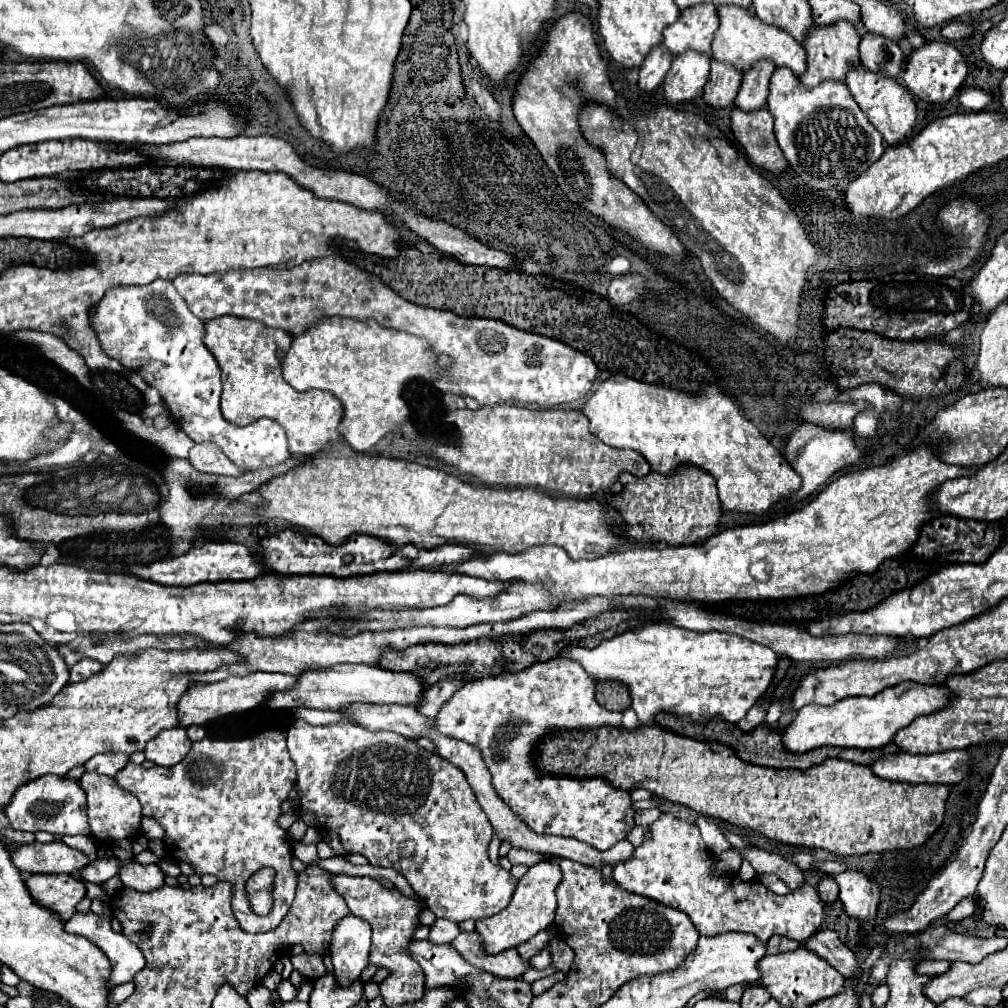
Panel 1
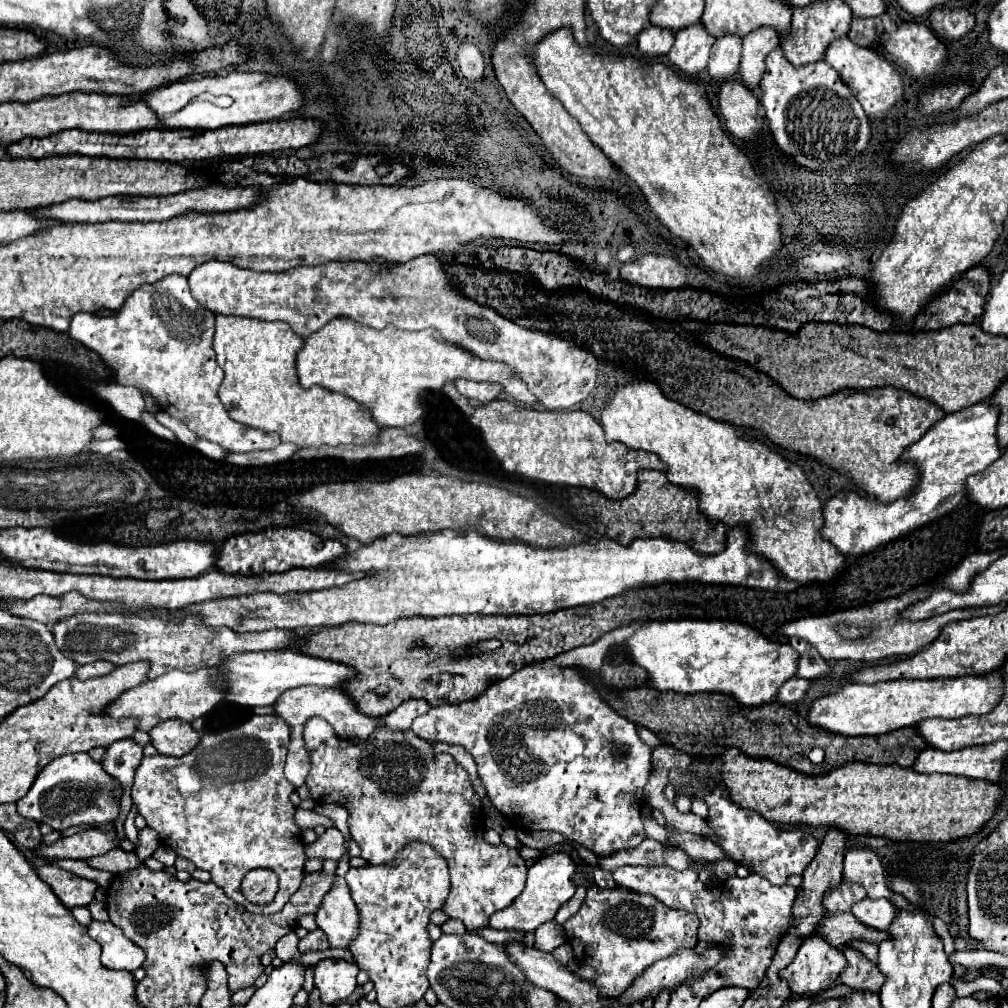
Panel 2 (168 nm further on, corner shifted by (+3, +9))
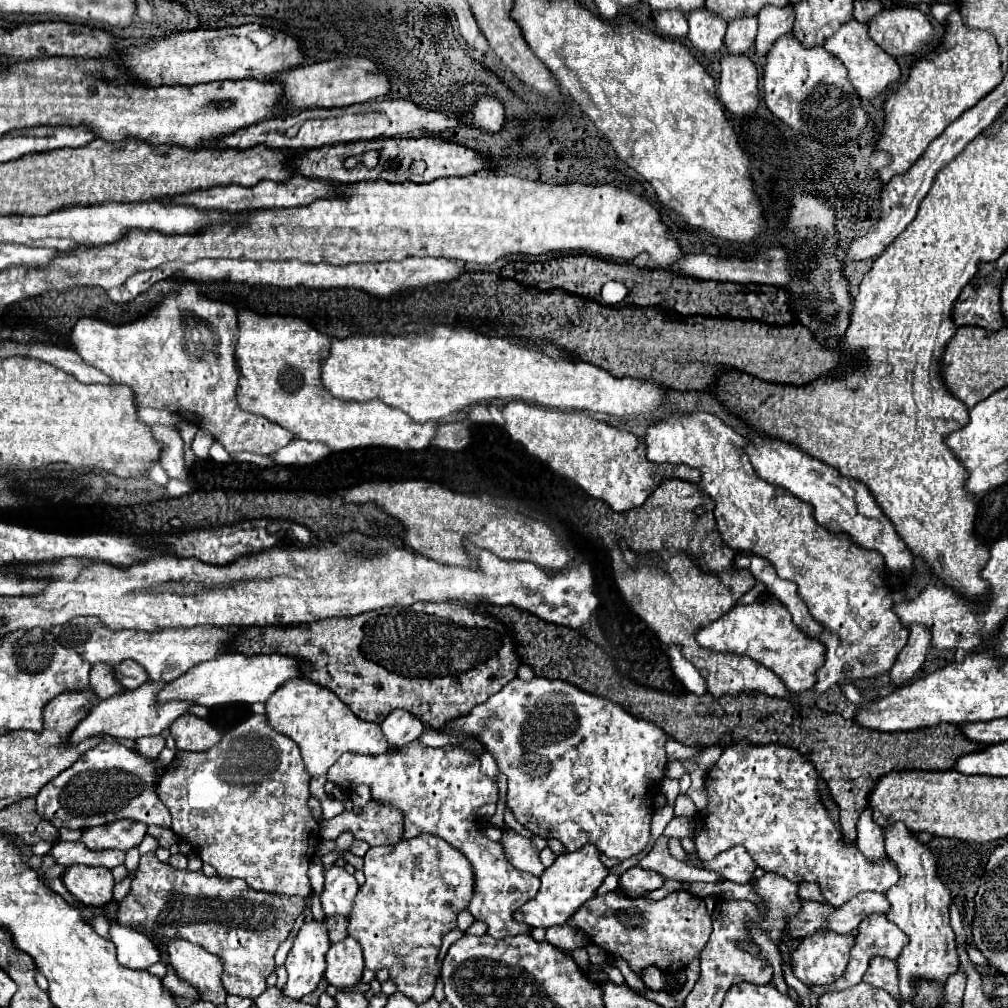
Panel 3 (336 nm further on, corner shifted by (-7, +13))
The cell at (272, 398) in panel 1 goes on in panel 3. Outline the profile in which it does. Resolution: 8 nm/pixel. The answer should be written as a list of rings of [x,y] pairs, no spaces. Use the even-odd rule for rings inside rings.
[[[238,309],[238,345],[236,345],[236,365],[240,373],[236,399],[238,405],[254,415],[266,417],[272,423],[278,423],[280,427],[294,433],[298,439],[306,441],[320,441],[328,445],[332,451],[346,451],[356,447],[394,447],[400,451],[408,449],[424,449],[430,445],[434,433],[436,433],[436,421],[434,423],[414,423],[406,413],[388,407],[386,403],[380,403],[378,399],[368,403],[356,403],[356,401],[344,401],[330,391],[322,387],[318,363],[322,355],[326,355],[330,347],[330,337],[326,333],[320,333],[316,327],[312,327],[306,319],[294,317],[294,315],[260,315],[252,309]]]

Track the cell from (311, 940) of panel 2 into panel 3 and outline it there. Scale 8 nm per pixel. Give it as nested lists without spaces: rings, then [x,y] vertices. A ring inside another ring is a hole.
[[[326,917],[326,927],[328,927],[328,939],[330,943],[338,943],[342,939],[346,939],[346,929],[348,929],[348,919],[342,917]]]

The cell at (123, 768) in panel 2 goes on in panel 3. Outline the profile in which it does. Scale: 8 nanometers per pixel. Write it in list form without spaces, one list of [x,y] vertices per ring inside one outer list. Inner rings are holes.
[[[160,735],[158,737],[140,737],[134,741],[134,751],[150,761],[156,759],[162,749],[164,749],[164,739]]]

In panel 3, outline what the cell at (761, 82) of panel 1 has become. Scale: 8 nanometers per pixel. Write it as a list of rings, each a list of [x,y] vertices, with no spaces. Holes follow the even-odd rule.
[[[792,5],[786,9],[780,7],[764,7],[758,13],[758,35],[756,35],[756,55],[760,59],[766,57],[766,53],[772,49],[776,39],[792,31],[794,23],[794,9]]]

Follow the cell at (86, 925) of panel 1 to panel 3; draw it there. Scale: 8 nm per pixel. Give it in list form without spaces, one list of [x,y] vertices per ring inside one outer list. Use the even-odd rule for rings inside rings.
[[[112,923],[110,941],[116,945],[118,963],[128,969],[148,969],[158,961],[156,945],[138,931]]]

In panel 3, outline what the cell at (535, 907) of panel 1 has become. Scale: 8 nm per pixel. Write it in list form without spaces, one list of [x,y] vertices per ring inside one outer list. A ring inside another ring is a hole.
[[[584,845],[580,851],[574,853],[562,853],[556,857],[556,861],[544,869],[540,881],[540,889],[536,897],[532,897],[528,903],[524,903],[516,913],[514,919],[520,923],[526,923],[530,927],[552,927],[552,925],[564,925],[578,907],[582,907],[588,899],[594,897],[594,891],[600,887],[604,877],[608,875],[608,869],[598,859],[600,851],[594,845]]]

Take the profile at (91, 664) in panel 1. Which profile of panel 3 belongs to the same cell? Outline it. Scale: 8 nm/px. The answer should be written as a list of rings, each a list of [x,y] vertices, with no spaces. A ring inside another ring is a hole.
[[[130,659],[112,665],[112,671],[114,671],[114,677],[120,681],[120,685],[124,689],[134,689],[134,687],[140,687],[142,683],[148,681],[146,671],[138,663],[134,663]]]

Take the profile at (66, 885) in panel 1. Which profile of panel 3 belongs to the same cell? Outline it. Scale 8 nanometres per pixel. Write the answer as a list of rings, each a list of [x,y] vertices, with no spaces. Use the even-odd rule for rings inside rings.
[[[66,867],[62,883],[68,889],[68,893],[84,907],[102,907],[108,901],[112,901],[114,879],[112,873],[104,867]]]

